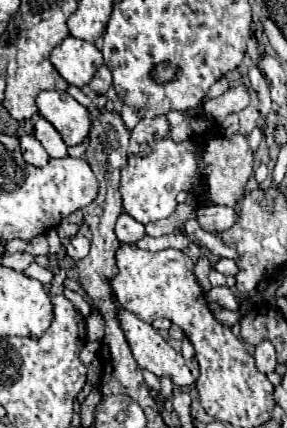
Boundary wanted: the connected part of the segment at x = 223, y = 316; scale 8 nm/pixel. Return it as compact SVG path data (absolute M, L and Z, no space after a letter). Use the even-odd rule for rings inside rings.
M210 305L210 309L212 309L212 313L214 313L214 317L222 323L222 325L228 325L228 327L232 327L234 323L238 323L240 319L242 319L242 313L240 311L228 311L228 309L220 309L218 305Z

